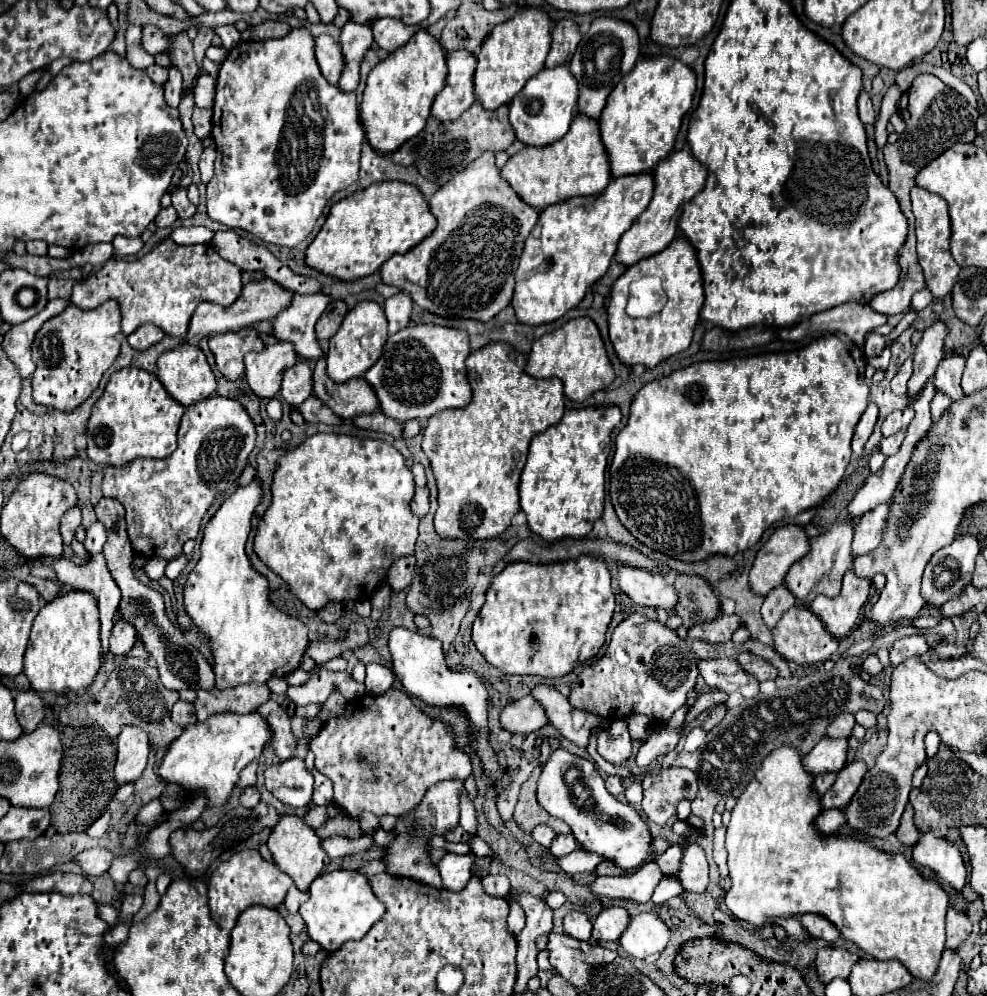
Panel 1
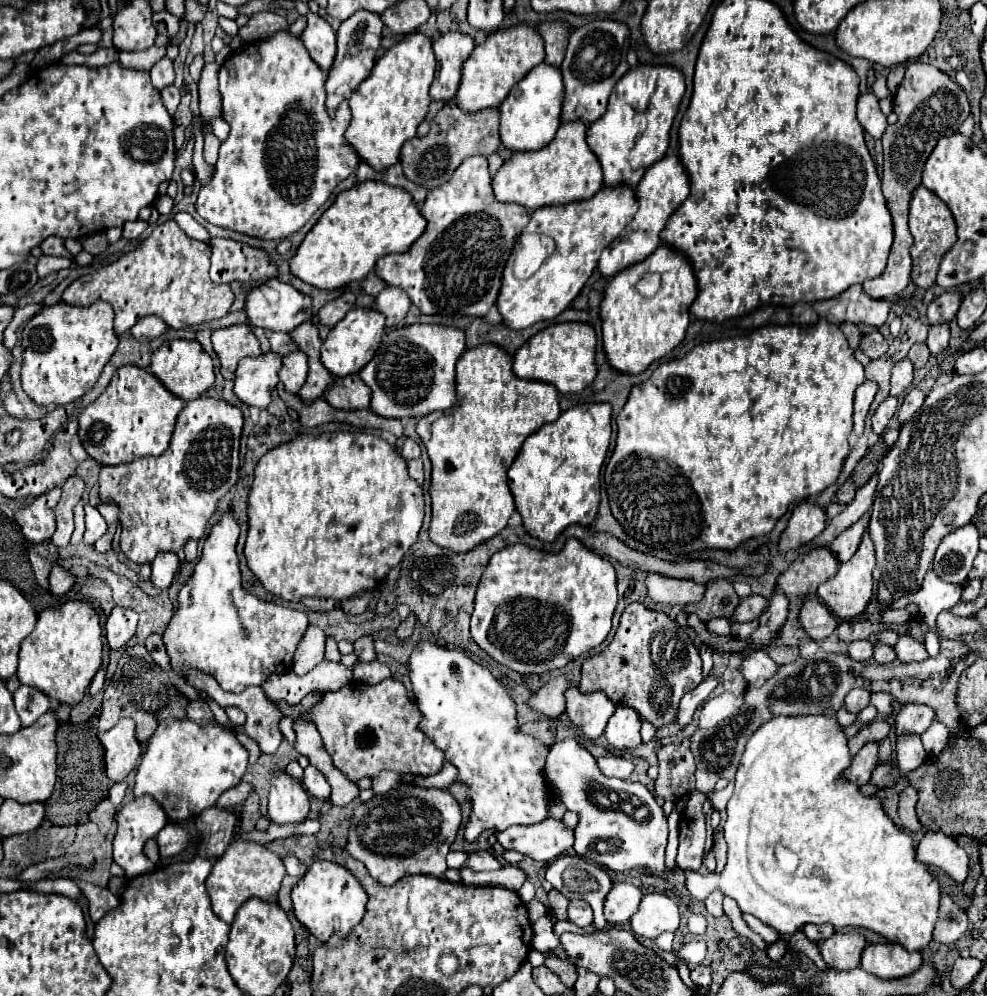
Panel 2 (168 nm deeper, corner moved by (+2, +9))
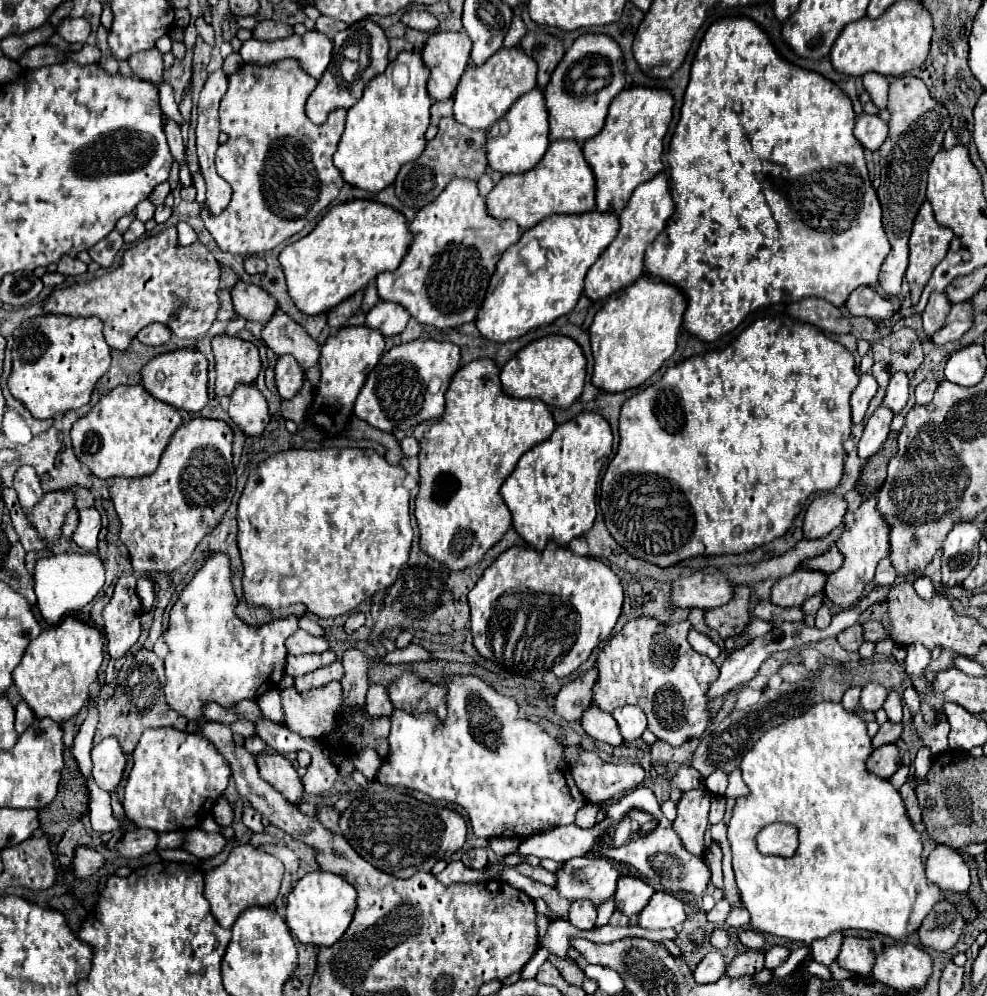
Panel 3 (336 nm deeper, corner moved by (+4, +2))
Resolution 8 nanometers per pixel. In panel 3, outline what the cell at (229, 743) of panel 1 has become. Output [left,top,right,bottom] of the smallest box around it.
[122,727,228,833]

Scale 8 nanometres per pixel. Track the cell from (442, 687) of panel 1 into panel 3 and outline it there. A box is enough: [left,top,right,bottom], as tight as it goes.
[376,677,588,837]

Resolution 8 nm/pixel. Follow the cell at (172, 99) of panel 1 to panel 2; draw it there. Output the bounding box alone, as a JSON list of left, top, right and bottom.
[160,84,180,114]

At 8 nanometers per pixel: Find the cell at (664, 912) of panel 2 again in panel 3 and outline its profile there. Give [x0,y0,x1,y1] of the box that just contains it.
[640,891,686,929]

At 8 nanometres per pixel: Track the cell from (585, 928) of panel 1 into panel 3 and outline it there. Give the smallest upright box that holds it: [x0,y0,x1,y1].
[568,899,596,929]

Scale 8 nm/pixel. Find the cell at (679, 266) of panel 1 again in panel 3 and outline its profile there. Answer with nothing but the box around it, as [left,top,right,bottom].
[588,275,686,393]

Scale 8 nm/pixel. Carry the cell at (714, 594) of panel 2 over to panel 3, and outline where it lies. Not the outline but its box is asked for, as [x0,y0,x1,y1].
[706,587,750,639]

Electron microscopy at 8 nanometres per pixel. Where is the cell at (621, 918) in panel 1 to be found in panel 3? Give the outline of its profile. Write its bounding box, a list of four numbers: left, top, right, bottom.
[616,875,654,917]

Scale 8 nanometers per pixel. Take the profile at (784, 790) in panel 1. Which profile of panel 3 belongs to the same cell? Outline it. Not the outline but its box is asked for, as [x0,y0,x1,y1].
[728,701,940,949]

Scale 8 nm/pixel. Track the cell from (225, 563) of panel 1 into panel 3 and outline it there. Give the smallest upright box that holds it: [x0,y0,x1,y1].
[162,553,298,721]

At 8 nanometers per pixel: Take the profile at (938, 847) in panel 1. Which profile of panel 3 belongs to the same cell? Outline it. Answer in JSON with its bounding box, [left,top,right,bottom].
[926,845,970,893]

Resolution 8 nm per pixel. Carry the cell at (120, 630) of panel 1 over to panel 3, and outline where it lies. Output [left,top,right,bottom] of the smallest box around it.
[104,575,142,659]

